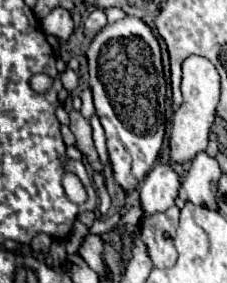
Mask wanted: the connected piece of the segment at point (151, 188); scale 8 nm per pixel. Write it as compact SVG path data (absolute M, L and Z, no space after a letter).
M155 163L153 169L143 179L139 193L141 193L141 221L145 221L149 215L167 211L175 199L179 189L179 175L171 165Z

